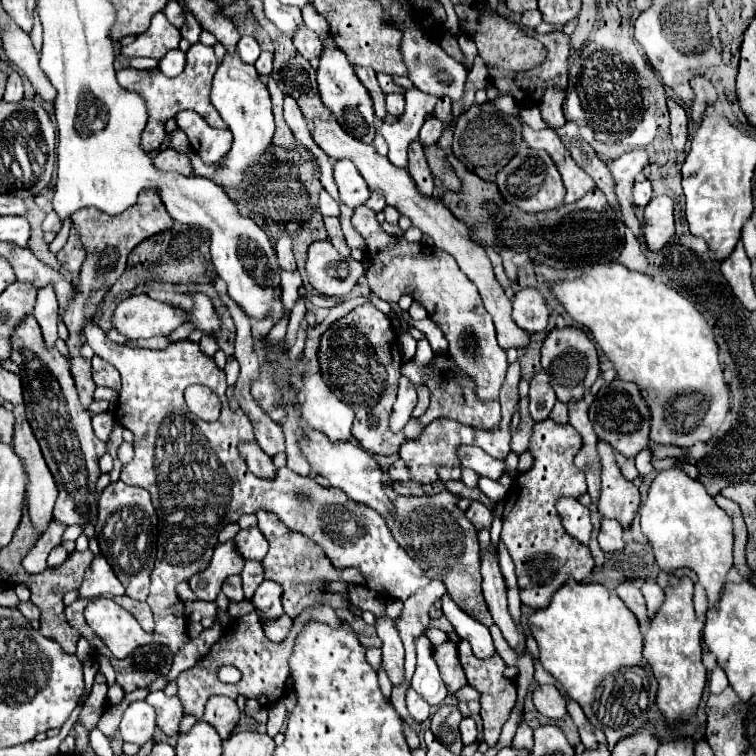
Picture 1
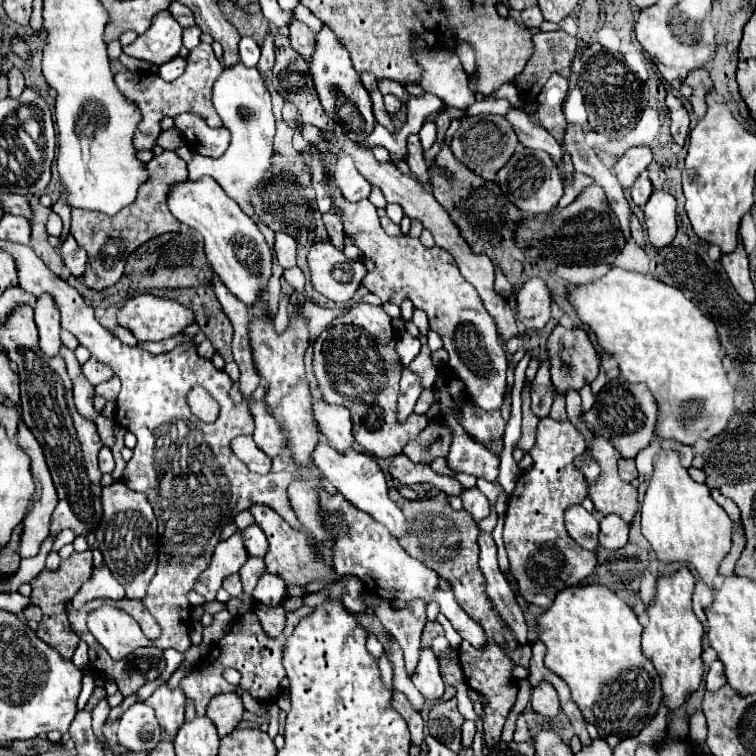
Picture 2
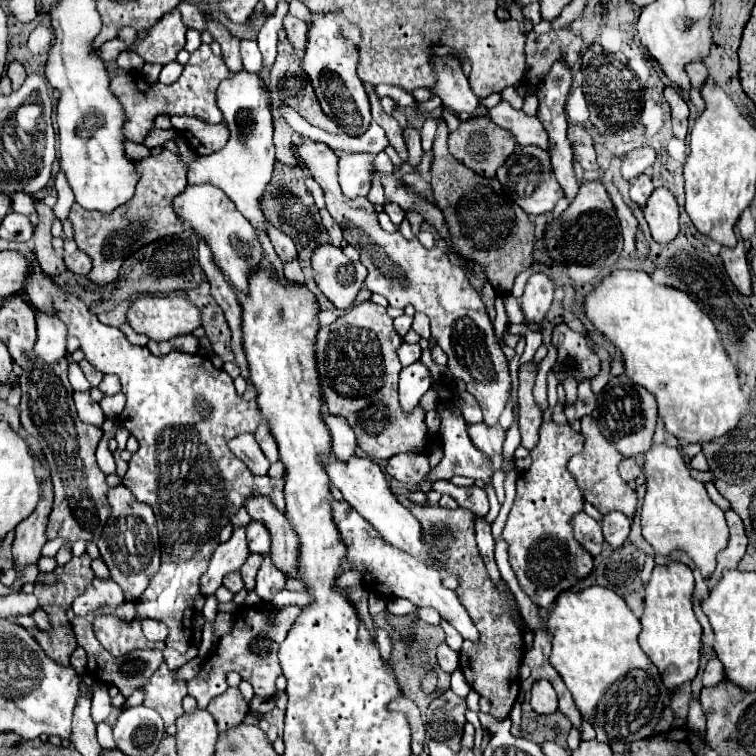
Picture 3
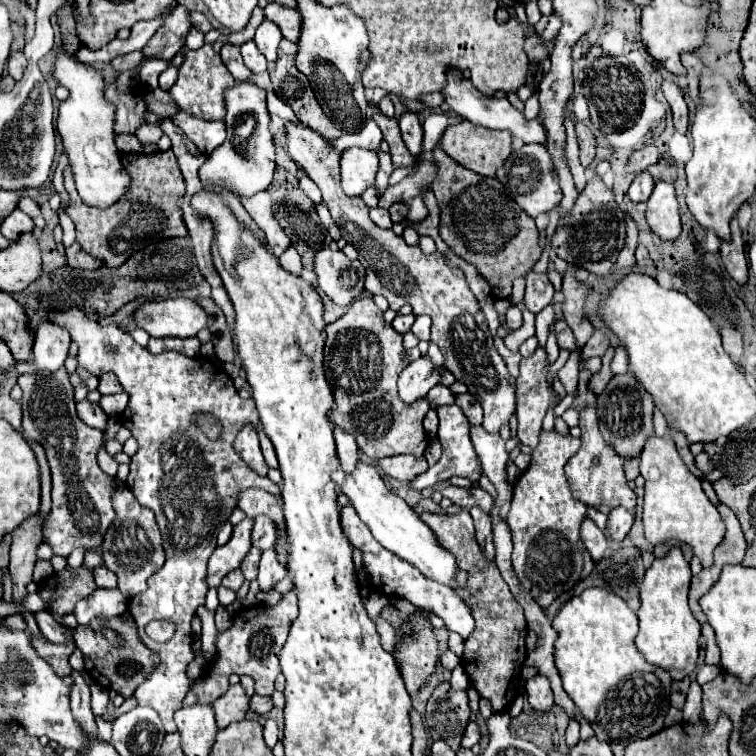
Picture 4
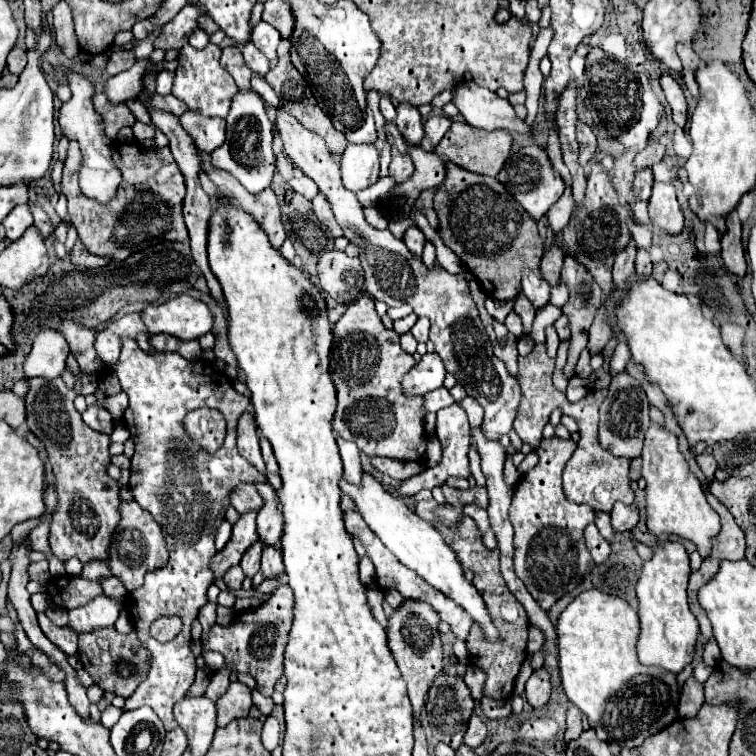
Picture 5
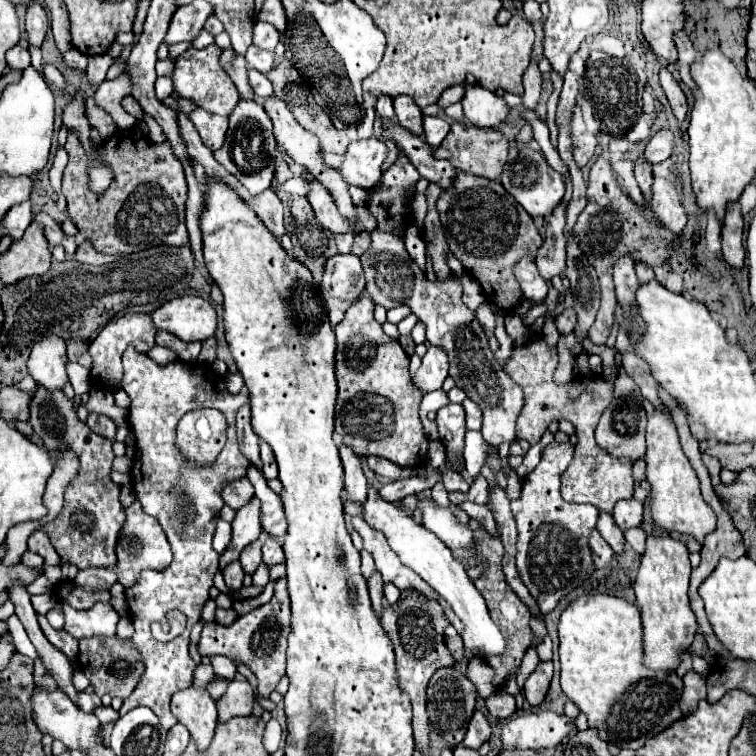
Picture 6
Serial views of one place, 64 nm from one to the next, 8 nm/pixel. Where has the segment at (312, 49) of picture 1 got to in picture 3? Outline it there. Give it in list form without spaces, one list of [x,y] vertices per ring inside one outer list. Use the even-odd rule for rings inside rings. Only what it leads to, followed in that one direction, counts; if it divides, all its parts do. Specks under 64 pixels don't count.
[[[292,14],[284,16],[284,30],[286,30],[286,38],[292,42],[294,48],[304,50],[304,40],[306,40],[306,28],[308,24],[304,20],[298,20]]]

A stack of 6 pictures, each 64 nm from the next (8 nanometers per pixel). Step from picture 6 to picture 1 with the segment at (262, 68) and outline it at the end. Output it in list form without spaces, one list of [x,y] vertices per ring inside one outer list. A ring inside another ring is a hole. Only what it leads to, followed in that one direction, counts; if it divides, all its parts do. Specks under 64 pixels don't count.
[[[242,36],[240,42],[238,42],[238,54],[240,54],[240,58],[244,62],[254,64],[258,60],[258,56],[260,56],[260,46],[252,36]]]

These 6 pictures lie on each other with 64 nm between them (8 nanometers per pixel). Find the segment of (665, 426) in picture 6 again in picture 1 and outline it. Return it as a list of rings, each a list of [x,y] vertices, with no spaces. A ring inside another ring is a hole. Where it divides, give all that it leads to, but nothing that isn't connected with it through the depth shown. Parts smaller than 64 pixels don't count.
[[[678,466],[660,470],[648,490],[646,502],[640,508],[640,520],[642,532],[652,544],[658,566],[662,570],[692,568],[704,586],[708,600],[716,604],[726,582],[726,574],[732,568],[734,536],[732,520],[714,502],[706,488]]]

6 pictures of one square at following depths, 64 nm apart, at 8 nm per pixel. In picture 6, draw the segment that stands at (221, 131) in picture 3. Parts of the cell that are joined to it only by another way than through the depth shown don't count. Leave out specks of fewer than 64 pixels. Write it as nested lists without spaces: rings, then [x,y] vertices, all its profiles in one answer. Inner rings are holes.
[[[196,108],[194,112],[190,112],[192,122],[196,124],[196,130],[202,138],[202,142],[212,148],[218,150],[224,144],[224,136],[228,130],[228,116],[218,116],[218,114],[210,114],[204,108]]]

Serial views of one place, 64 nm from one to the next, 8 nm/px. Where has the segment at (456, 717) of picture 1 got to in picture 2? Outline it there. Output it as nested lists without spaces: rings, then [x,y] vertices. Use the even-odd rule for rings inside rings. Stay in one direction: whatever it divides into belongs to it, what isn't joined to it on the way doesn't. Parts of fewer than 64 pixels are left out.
[[[456,698],[444,702],[438,700],[428,714],[428,732],[450,750],[460,752],[460,726],[464,718],[456,708]]]

